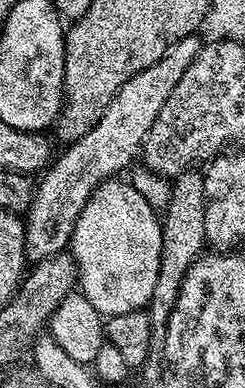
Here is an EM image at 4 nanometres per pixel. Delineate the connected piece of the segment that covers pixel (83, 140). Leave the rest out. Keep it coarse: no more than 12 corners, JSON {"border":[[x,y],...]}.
{"border":[[202,38],[175,43],[40,174],[25,256],[66,252],[102,181],[138,160]]}

